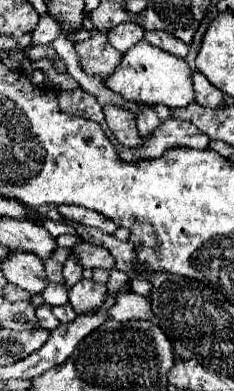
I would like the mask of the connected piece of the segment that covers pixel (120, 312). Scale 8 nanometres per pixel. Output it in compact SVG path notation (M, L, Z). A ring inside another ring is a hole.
M127 290L115 298L115 306L111 308L111 318L119 322L129 322L129 320L151 320L151 300L147 296L139 296L133 290Z

